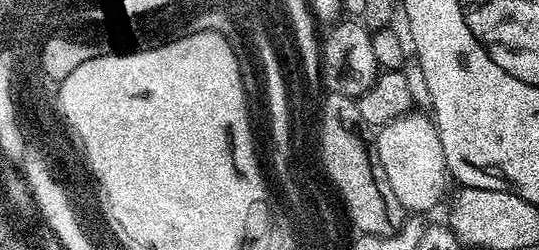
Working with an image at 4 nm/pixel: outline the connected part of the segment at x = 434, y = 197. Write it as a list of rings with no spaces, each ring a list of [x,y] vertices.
[[[410,112],[391,120],[391,124],[380,127],[375,134],[375,149],[379,156],[379,164],[383,164],[383,176],[386,183],[395,192],[399,204],[407,212],[414,215],[424,215],[424,210],[433,210],[445,198],[445,185],[451,182],[451,175],[447,168],[447,160],[443,156],[443,144],[439,140],[437,124],[425,112]]]

